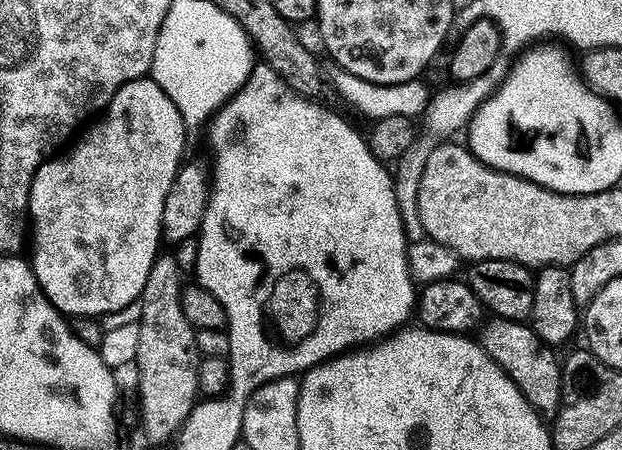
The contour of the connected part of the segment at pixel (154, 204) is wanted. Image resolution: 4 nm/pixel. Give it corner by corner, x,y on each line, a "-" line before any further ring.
144,78
125,82
125,86
121,86
121,90
117,90
117,94
113,94
107,107
103,109
98,119
82,133
82,136
83,140
76,139
70,145
70,148
72,147
71,153
67,157
63,157
63,154
56,154
48,158
35,172
29,190
29,206
27,207
29,213
29,252
31,248
29,263
39,283
39,289
46,294
49,302
57,311
68,317
93,316
103,318
106,312
119,312
122,308
129,307
130,304
132,307
138,301
141,290
145,286
145,278
149,278
149,270
153,266
155,257
160,255
159,244
161,245
163,230
161,210
165,206
165,194
169,194
169,186
175,175
179,173
181,161
184,159
184,157
182,158
183,143
189,136
189,129
183,125
183,119
177,106
173,106
173,102
169,102
169,94
165,94
165,90
161,90
161,86
157,86
155,80

